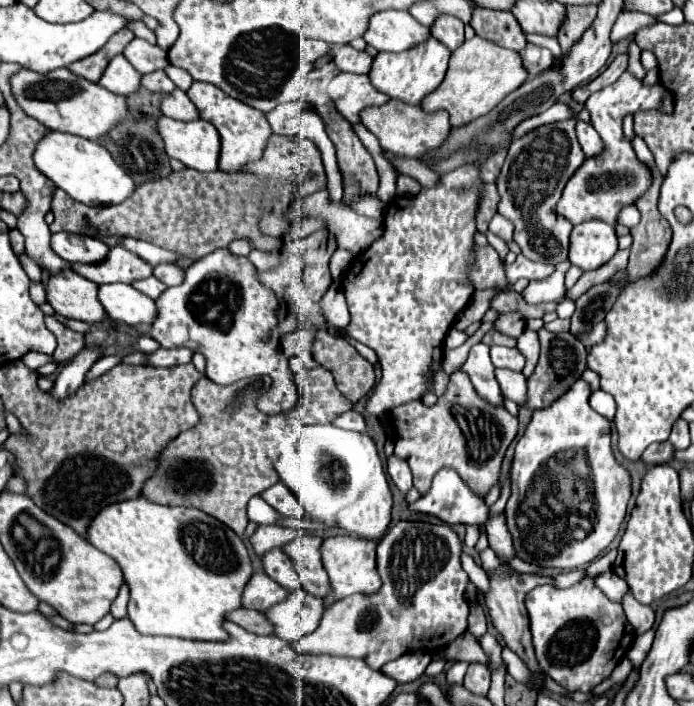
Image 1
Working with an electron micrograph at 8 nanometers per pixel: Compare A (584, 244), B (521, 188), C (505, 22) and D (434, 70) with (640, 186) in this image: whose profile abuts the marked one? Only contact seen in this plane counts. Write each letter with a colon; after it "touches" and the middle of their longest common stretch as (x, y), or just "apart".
A: touches (597, 220)
B: touches (561, 195)
C: apart
D: apart

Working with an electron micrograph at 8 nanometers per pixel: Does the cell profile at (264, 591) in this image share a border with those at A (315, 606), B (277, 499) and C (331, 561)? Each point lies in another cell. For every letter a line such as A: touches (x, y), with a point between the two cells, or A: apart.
A: touches (278, 602)
B: apart
C: apart

